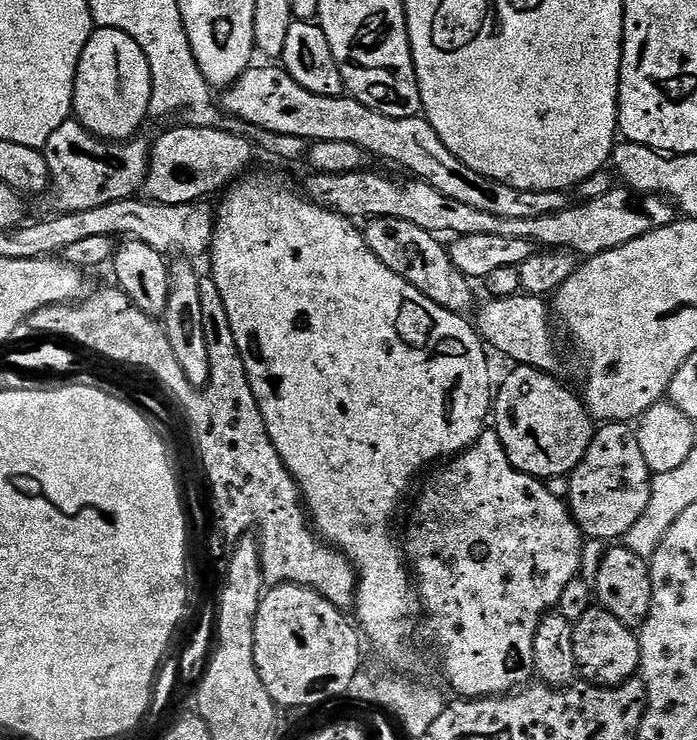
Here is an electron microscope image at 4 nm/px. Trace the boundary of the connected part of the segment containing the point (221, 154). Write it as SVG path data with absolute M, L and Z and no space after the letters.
M179 126L180 128L172 128L169 132L164 132L157 138L156 144L151 145L150 155L148 158L148 173L144 176L142 192L147 199L157 200L159 204L195 204L208 198L211 192L219 193L221 190L227 189L241 174L249 171L248 163L252 160L252 148L254 152L253 141L246 136L235 136L234 134L226 134L222 130L214 130L213 128L189 128L187 126Z

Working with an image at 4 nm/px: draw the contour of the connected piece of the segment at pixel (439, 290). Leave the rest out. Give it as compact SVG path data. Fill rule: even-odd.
M378 218L369 219L368 225L363 225L364 241L366 246L376 255L383 264L398 278L402 278L414 290L421 292L430 302L442 306L451 312L467 313L467 308L473 307L472 288L469 277L463 276L454 266L450 258L447 247L439 244L437 237L433 233L422 230L422 226L414 226L414 222L406 222L398 218Z

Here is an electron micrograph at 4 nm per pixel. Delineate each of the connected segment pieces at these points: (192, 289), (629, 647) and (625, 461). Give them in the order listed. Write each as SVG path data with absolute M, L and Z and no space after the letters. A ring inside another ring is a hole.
M176 258L168 269L170 290L166 310L162 317L162 327L170 342L170 350L174 350L174 358L186 374L186 378L196 388L203 388L210 376L210 356L206 354L206 334L202 334L202 298L200 297L201 277L191 268L189 261Z
M593 606L572 625L574 658L579 675L587 683L602 688L614 688L637 675L640 666L640 637L633 629L626 627L614 614Z
M627 423L601 425L593 433L582 462L568 477L570 484L566 500L569 511L587 539L596 542L623 539L646 510L652 473L639 449L636 431Z

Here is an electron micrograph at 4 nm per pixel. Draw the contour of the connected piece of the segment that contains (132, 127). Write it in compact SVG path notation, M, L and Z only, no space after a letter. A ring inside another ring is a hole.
M96 28L86 42L86 50L82 50L82 58L78 58L72 103L74 118L102 140L127 142L149 119L151 89L150 62L146 62L142 46L117 28Z

